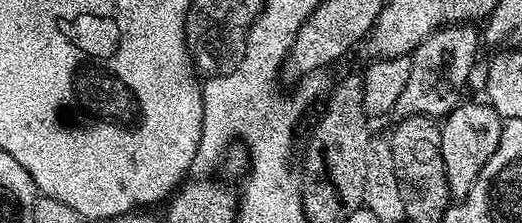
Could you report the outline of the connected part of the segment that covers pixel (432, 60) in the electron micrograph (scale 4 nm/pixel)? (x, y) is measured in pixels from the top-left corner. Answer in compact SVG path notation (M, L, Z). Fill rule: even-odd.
M473 22L452 23L448 27L439 27L415 51L410 52L410 72L408 85L404 93L396 100L393 114L398 117L408 115L429 115L445 117L452 108L457 107L463 98L462 90L470 79L470 70L474 67L474 58L480 48L480 31Z

